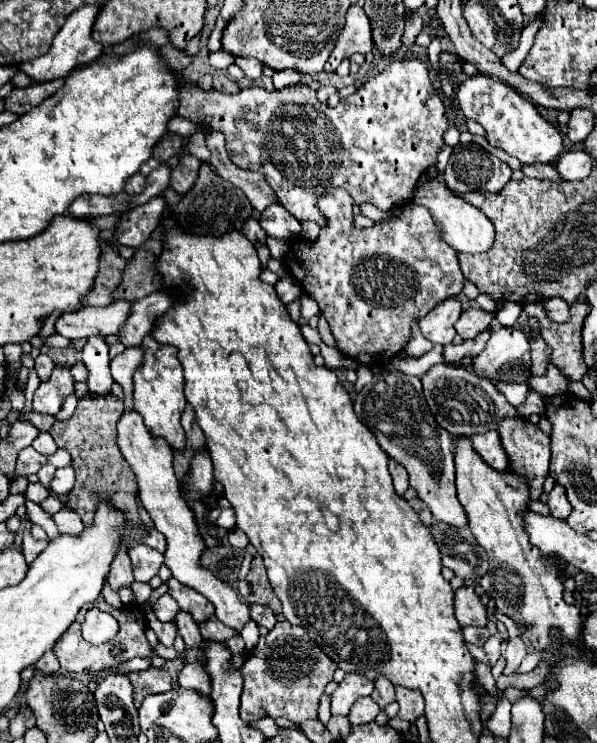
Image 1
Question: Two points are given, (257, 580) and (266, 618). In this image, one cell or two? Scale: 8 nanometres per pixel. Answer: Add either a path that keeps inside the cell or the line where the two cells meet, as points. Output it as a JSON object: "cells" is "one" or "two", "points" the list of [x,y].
{"cells":"two","points":[[250,605],[260,604],[266,606],[267,608],[270,608],[276,615]]}

